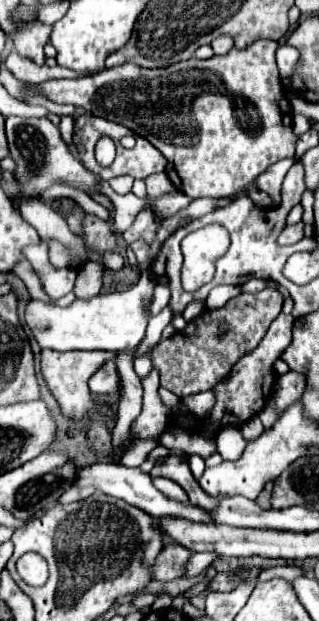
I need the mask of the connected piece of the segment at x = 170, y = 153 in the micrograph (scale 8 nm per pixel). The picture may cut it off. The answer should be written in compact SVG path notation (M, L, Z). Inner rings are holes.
M258 40L246 46L246 50L232 48L228 54L212 56L208 60L190 58L168 68L154 70L134 64L122 64L76 80L46 80L42 84L34 84L32 90L40 92L44 98L56 104L80 106L94 116L124 124L134 134L150 140L150 144L154 144L168 160L166 174L182 194L190 198L224 198L248 186L270 164L294 156L294 116L280 86L274 58L276 48L278 42L274 40Z

